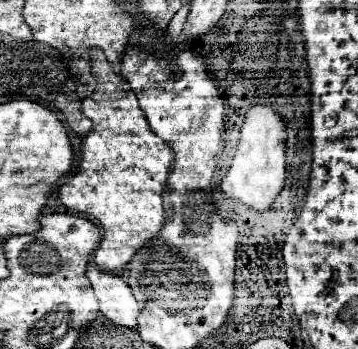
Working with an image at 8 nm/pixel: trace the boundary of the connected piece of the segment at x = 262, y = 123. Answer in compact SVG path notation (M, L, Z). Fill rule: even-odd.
M254 105L244 115L238 151L220 189L224 197L234 199L258 213L264 213L272 207L272 203L284 189L284 179L286 179L286 129L282 117L274 113L274 109L268 105Z

